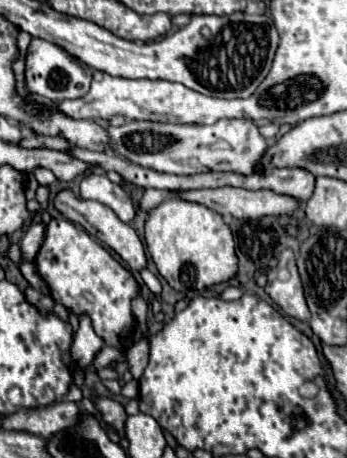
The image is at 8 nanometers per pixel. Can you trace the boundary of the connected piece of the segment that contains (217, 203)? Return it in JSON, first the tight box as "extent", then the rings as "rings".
{"extent":[173,188,299,218],"rings":[[[213,188],[213,190],[185,190],[173,192],[173,196],[203,204],[217,214],[229,214],[233,218],[263,218],[281,216],[299,208],[295,198],[275,194],[273,190],[247,190],[247,188]]]}

